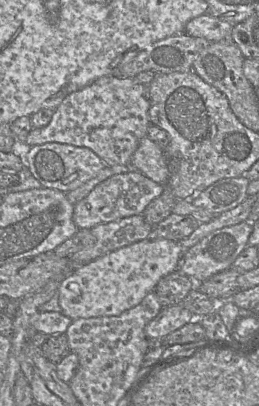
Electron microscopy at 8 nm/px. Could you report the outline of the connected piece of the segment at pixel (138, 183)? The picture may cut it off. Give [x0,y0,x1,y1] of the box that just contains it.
[73,170,165,229]

